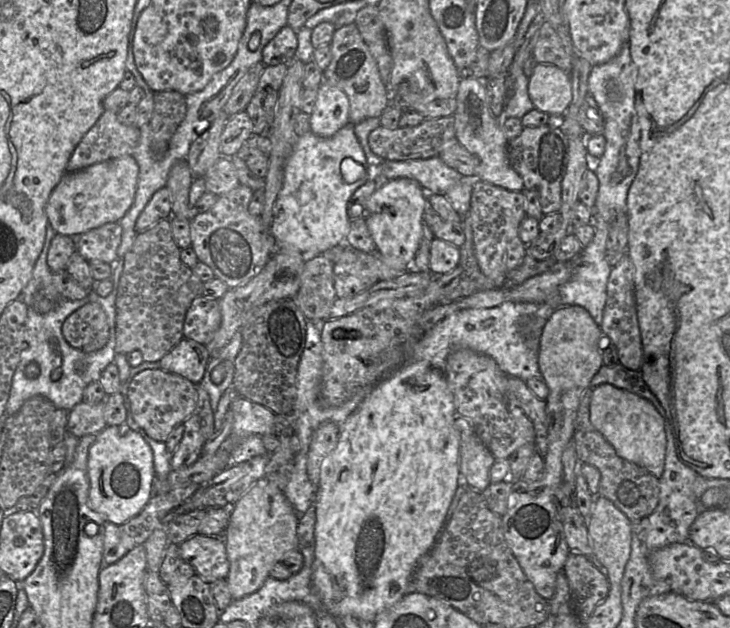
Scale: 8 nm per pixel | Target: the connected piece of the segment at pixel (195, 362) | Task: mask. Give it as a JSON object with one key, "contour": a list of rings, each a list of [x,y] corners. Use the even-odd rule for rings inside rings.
{"contour":[[[183,338],[161,360],[161,368],[198,385],[206,372],[210,355],[206,346]]]}

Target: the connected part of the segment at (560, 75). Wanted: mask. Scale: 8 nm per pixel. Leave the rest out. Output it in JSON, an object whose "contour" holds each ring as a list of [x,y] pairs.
{"contour":[[[538,63],[530,78],[529,95],[535,108],[565,115],[573,98],[570,73],[553,64]]]}

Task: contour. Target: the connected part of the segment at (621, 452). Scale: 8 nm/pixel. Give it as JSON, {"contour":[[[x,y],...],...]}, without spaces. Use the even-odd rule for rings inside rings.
{"contour":[[[601,384],[593,390],[590,405],[590,420],[593,426],[614,447],[616,453],[623,459],[637,464],[657,478],[661,478],[664,472],[667,437],[665,418],[658,412],[651,401],[628,390],[618,388],[612,384]]]}

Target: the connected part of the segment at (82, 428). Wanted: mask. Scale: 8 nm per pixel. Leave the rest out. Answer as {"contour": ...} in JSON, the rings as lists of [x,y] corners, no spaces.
{"contour":[[[105,400],[90,404],[81,401],[68,412],[67,431],[81,438],[89,434],[98,434],[107,427],[104,418]]]}

